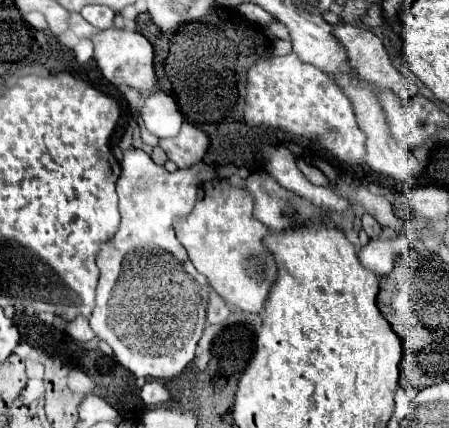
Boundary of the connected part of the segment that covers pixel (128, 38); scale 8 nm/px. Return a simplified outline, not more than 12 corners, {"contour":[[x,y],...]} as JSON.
{"contour":[[138,31],[92,35],[94,59],[116,87],[158,89],[154,49]]}

